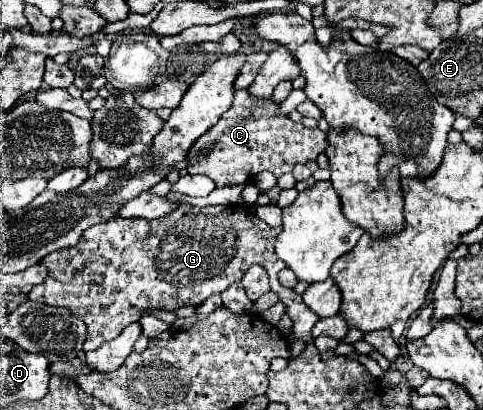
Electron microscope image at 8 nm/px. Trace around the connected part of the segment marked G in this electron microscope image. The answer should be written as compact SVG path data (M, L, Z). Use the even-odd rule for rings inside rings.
M183 203L177 211L163 219L111 219L109 223L101 223L97 227L89 227L85 235L81 237L81 243L77 247L69 247L65 251L55 251L53 255L47 255L41 263L49 269L47 279L41 285L35 285L29 293L31 301L41 301L45 305L61 305L67 307L73 315L85 321L87 339L83 343L85 351L97 349L101 343L111 341L117 337L127 325L139 321L145 309L165 309L175 311L185 305L201 305L207 297L215 293L223 293L229 285L243 279L243 273L251 265L261 265L271 279L271 289L279 295L281 303L287 307L289 317L293 319L293 335L297 339L305 339L307 343L313 341L311 329L319 321L309 307L303 305L301 295L297 295L293 289L283 289L279 285L277 273L285 269L285 263L281 263L273 251L275 239L277 239L279 227L269 227L259 217L251 215L241 205L215 205L215 207L193 207Z

